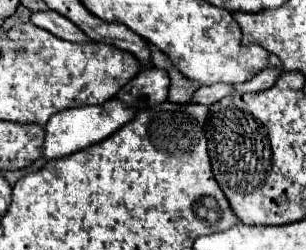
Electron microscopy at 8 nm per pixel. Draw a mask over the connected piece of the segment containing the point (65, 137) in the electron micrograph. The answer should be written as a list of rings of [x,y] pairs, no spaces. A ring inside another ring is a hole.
[[[106,101],[102,105],[94,107],[74,107],[74,109],[64,109],[50,117],[46,123],[46,137],[42,143],[42,157],[44,159],[60,159],[68,157],[80,149],[86,149],[88,145],[94,145],[98,141],[104,141],[110,137],[116,129],[120,129],[124,123],[128,123],[134,117],[134,113],[128,107],[122,107],[118,101]]]

